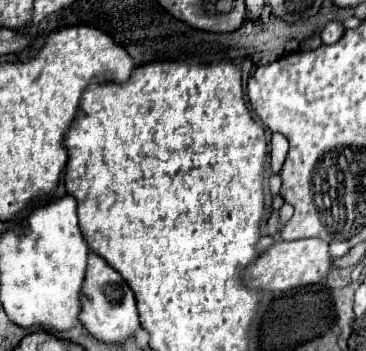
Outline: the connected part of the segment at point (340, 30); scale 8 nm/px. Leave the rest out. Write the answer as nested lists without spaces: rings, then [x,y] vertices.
[[[328,23],[322,31],[322,43],[336,43],[342,35],[344,35],[344,27],[342,23]]]

